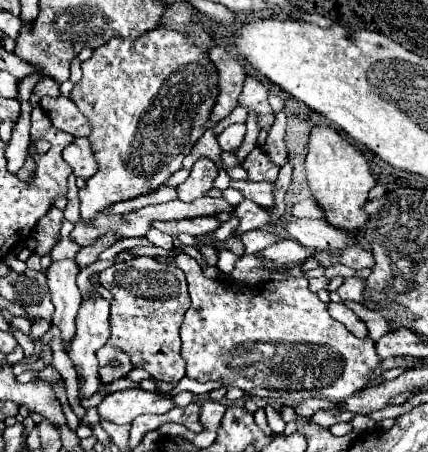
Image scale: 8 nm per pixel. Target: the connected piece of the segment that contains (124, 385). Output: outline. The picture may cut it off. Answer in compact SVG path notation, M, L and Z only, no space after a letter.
M124 378L118 379L113 381L111 384L103 390L103 394L107 396L107 394L111 394L111 392L119 391L119 390L124 390L124 389L129 389L129 388L140 388L139 384L136 382L132 382L130 380L126 380Z

